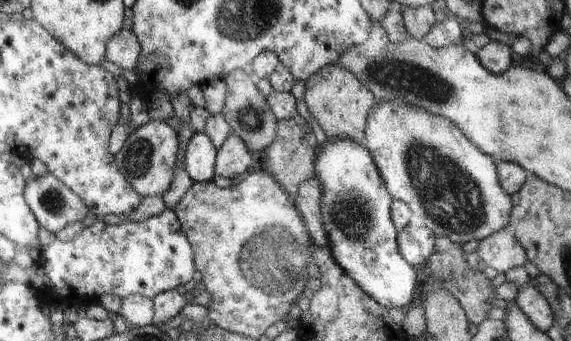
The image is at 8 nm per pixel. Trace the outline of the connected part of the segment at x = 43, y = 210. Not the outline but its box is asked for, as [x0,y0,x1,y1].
[23,168,88,234]

